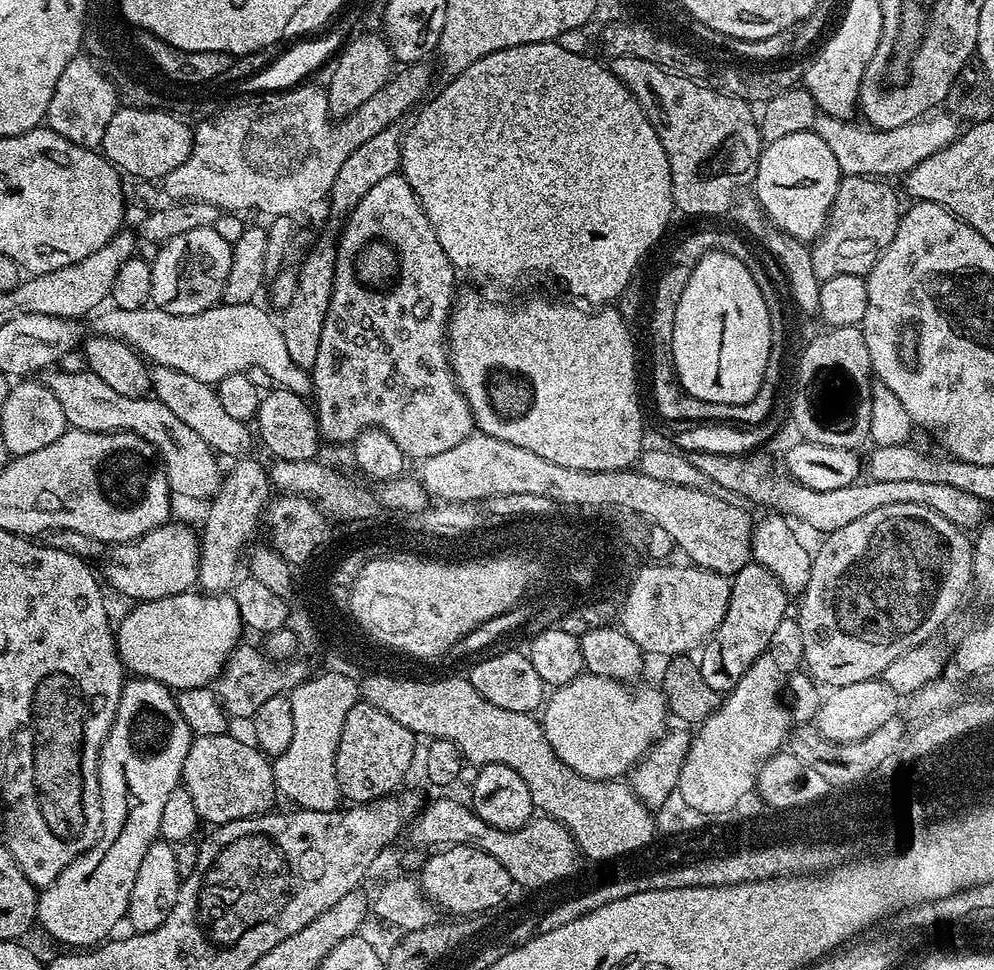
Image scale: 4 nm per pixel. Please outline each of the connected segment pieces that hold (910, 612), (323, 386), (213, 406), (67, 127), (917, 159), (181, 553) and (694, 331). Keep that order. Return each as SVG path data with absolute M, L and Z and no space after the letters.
M902 502L898 505L882 506L865 514L862 518L855 519L854 522L847 523L841 529L827 533L820 544L820 549L814 552L812 557L812 569L810 570L810 580L807 588L802 593L804 601L800 604L800 614L798 621L802 632L802 650L804 651L803 667L809 676L821 685L828 684L829 689L841 688L842 686L854 686L854 682L866 682L883 677L884 671L902 654L906 654L912 648L920 644L931 641L932 635L955 614L960 608L960 603L964 600L964 595L974 584L972 574L972 549L973 541L965 529L955 525L954 522L947 521L942 514L924 505L915 505L914 502Z
M393 174L382 178L378 186L358 202L358 206L346 218L348 224L344 233L339 233L336 245L336 277L334 278L334 290L330 298L330 310L326 314L326 322L322 326L322 342L318 342L318 358L314 358L314 366L310 370L312 377L312 392L316 396L314 400L314 411L320 426L320 435L325 441L332 444L344 444L355 441L360 432L368 428L380 428L394 442L398 442L398 450L409 461L422 462L434 454L442 454L442 450L450 450L458 446L470 435L473 435L474 425L472 422L472 411L466 402L466 398L460 393L456 386L456 375L452 372L452 365L448 363L448 346L446 337L448 334L448 317L457 295L456 279L458 273L452 267L451 262L446 258L446 250L438 243L438 234L434 234L434 226L430 226L430 218L422 210L414 190L410 190L410 182L402 174Z
M155 365L151 369L152 387L155 399L161 400L166 406L170 406L171 412L182 418L202 442L206 442L213 452L221 457L231 458L247 457L253 450L254 432L245 421L238 418L230 418L230 413L218 402L218 394L213 385L206 382L198 382L198 378L190 378L190 374L182 374L182 370L170 370L170 366Z
M87 54L70 58L66 70L62 70L62 78L58 78L58 86L54 86L46 117L47 127L62 138L74 142L74 146L93 150L100 148L102 134L106 134L106 126L110 126L110 118L114 118L118 107L116 85L99 67L103 68Z
M820 114L817 115L814 130L818 134L818 138L822 138L822 142L826 142L826 147L834 153L834 158L838 158L838 166L844 176L870 176L873 178L892 178L888 176L897 176L897 178L903 178L907 176L910 170L917 168L926 158L930 158L930 154L936 154L938 150L950 146L950 142L954 142L956 137L960 135L962 128L955 116L947 114L935 116L921 118L912 124L898 126L882 132L871 126L865 126L863 123L860 123L861 125L852 124L856 122L843 116Z
M169 522L150 530L137 540L117 544L107 553L103 579L107 587L116 592L125 592L132 602L157 600L174 594L193 591L199 578L201 537L191 532L184 524Z
M713 251L691 267L690 282L674 314L672 361L680 385L702 402L741 404L750 402L764 381L771 352L771 318L762 290L750 270L728 251Z

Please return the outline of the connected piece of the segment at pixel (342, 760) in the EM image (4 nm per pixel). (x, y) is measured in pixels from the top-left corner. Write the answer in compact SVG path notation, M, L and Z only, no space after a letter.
M357 702L346 714L346 722L342 722L342 734L338 738L336 777L341 797L358 805L393 795L412 768L416 743L416 733L406 730L402 722L394 722L394 718L390 718L390 714L382 714L378 706Z

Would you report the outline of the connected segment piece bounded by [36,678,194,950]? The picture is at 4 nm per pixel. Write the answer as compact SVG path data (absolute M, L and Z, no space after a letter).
M132 678L127 681L118 698L118 710L114 714L114 722L108 731L106 742L102 742L100 761L98 762L98 778L100 779L100 801L104 826L100 836L50 886L43 889L36 898L36 918L39 927L44 927L48 936L53 936L60 944L72 950L88 950L101 942L107 941L112 932L128 915L131 890L134 878L138 875L138 866L148 847L158 840L162 810L170 790L181 787L184 775L184 759L190 750L194 734L182 718L182 710L178 710L173 689L157 680Z

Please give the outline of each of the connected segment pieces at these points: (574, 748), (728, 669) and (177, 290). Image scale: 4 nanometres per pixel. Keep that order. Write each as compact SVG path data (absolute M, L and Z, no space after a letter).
M582 674L547 697L542 708L545 736L571 770L588 779L619 781L664 735L670 713L663 691L656 687L631 692L628 688L618 680Z
M749 562L731 577L731 581L732 594L726 614L720 625L712 631L698 656L706 686L721 694L731 693L753 662L771 649L774 632L789 611L789 593L778 578L762 565Z
M213 227L189 230L159 245L152 265L152 299L166 314L202 314L202 310L215 308L230 274L232 245L215 232Z

